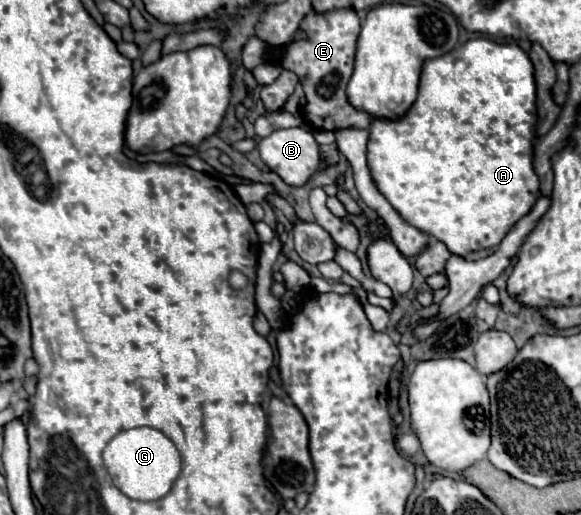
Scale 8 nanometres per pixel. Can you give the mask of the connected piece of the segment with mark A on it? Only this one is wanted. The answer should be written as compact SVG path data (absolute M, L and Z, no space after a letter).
M474 38L466 44L454 48L452 52L424 60L422 76L420 76L420 90L418 98L410 106L410 110L402 118L374 118L370 122L370 138L366 144L366 160L370 168L370 178L374 186L384 194L384 198L392 204L392 208L402 216L404 222L410 226L434 236L436 240L444 242L452 254L466 256L474 250L484 250L498 246L502 238L512 230L512 226L530 212L534 202L538 200L538 176L532 170L532 144L534 144L534 126L536 126L536 86L534 86L534 66L526 52L518 44L498 44L486 38Z

